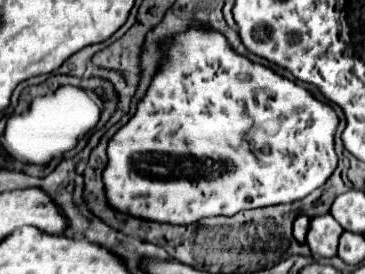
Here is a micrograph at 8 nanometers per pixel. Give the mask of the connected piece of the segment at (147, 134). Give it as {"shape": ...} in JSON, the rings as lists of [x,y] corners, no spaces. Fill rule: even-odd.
{"shape":[[[206,26],[190,28],[188,32],[174,36],[168,44],[170,44],[170,48],[166,48],[166,58],[162,62],[162,68],[156,74],[156,78],[152,80],[146,96],[138,104],[136,114],[128,120],[128,124],[124,124],[112,136],[112,140],[108,144],[108,166],[102,176],[104,176],[106,198],[108,198],[110,206],[114,206],[120,212],[128,212],[132,216],[140,216],[146,220],[168,222],[168,224],[194,224],[206,216],[218,216],[218,214],[232,216],[232,214],[236,214],[240,210],[248,210],[248,208],[260,208],[260,206],[300,200],[300,198],[308,196],[312,190],[320,188],[330,178],[330,174],[334,172],[334,168],[338,164],[338,156],[334,152],[334,132],[338,126],[338,116],[328,104],[316,100],[306,88],[282,78],[280,74],[272,72],[270,68],[254,64],[254,62],[238,56],[228,46],[226,38],[220,32],[212,32]],[[236,106],[240,106],[240,110],[246,114],[246,118],[244,118],[248,124],[246,136],[236,136]]]}

